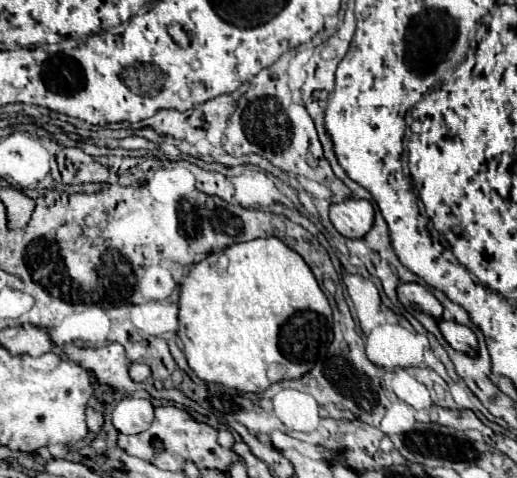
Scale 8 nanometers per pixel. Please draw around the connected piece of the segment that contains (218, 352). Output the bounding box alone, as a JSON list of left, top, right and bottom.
[179,238,333,394]

